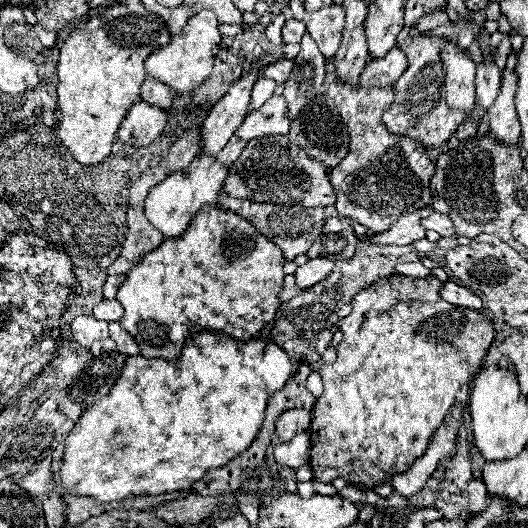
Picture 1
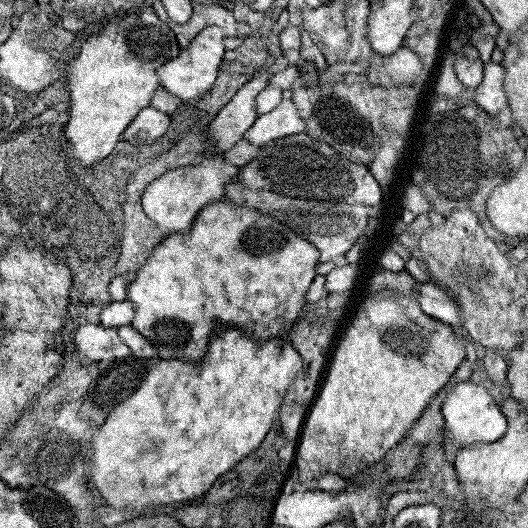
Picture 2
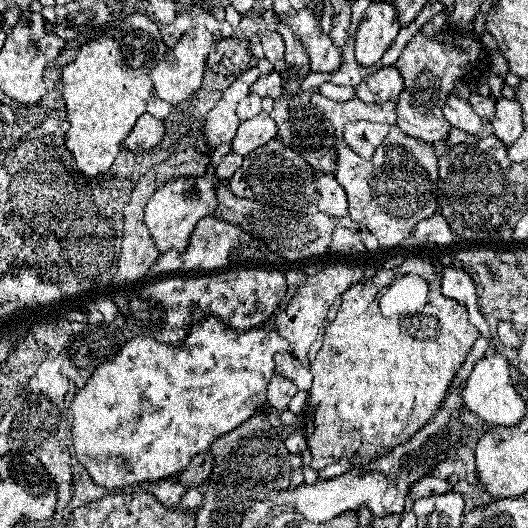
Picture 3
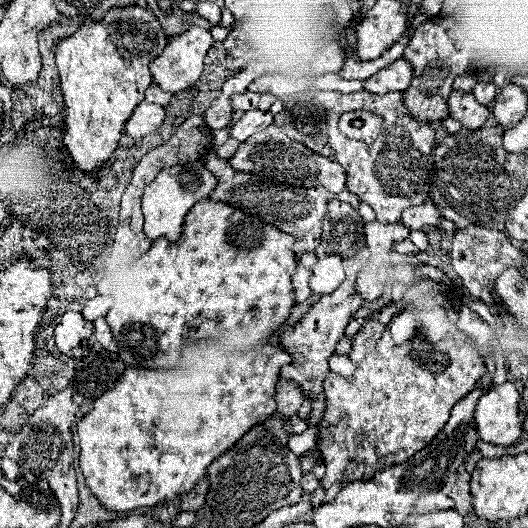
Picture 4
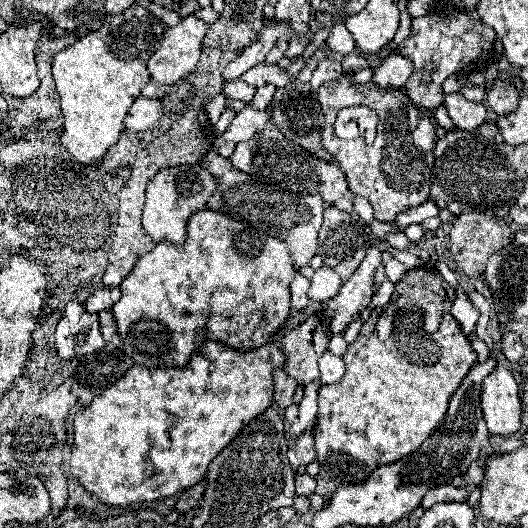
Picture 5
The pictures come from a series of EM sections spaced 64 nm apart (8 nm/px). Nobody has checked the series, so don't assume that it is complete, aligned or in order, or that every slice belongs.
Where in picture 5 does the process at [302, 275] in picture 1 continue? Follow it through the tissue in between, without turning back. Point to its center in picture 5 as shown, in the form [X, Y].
[325, 284]

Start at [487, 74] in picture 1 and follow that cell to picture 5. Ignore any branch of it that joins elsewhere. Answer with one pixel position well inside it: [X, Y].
[473, 93]

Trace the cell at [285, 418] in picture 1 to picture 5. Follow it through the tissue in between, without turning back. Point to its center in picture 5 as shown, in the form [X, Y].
[285, 387]

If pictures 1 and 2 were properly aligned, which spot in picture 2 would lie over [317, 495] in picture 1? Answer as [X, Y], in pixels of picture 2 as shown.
[300, 489]

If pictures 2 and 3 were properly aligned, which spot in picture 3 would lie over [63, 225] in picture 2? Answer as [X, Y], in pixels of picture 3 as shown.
[67, 238]

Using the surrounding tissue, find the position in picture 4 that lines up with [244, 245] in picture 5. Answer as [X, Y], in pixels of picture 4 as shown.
[242, 238]

